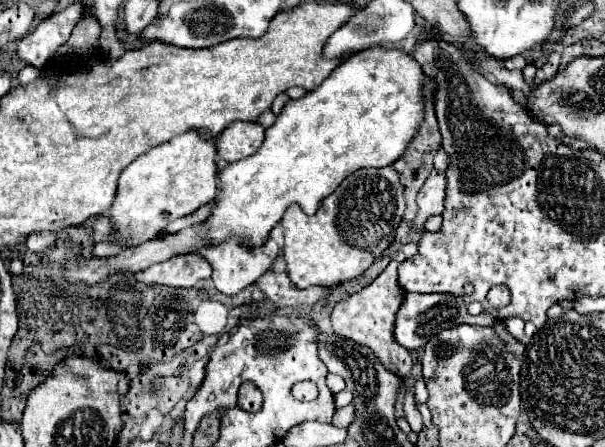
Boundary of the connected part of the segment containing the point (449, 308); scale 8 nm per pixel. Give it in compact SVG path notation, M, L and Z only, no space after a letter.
M407 294L405 296L405 304L399 308L397 312L397 320L395 320L395 340L409 348L409 350L417 350L421 348L431 336L435 336L437 332L457 326L457 324L479 325L483 327L491 327L497 322L495 318L491 318L489 314L482 312L478 316L467 314L467 306L459 296L449 296L449 294Z

